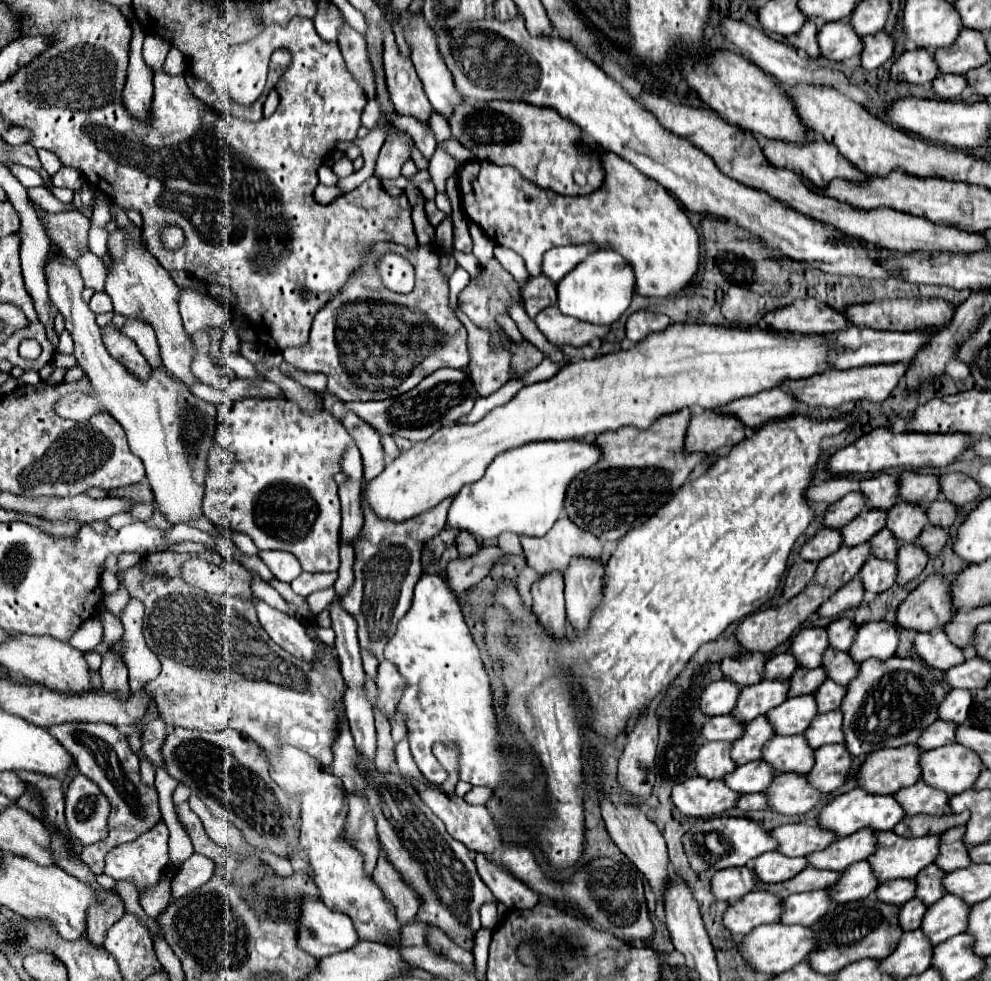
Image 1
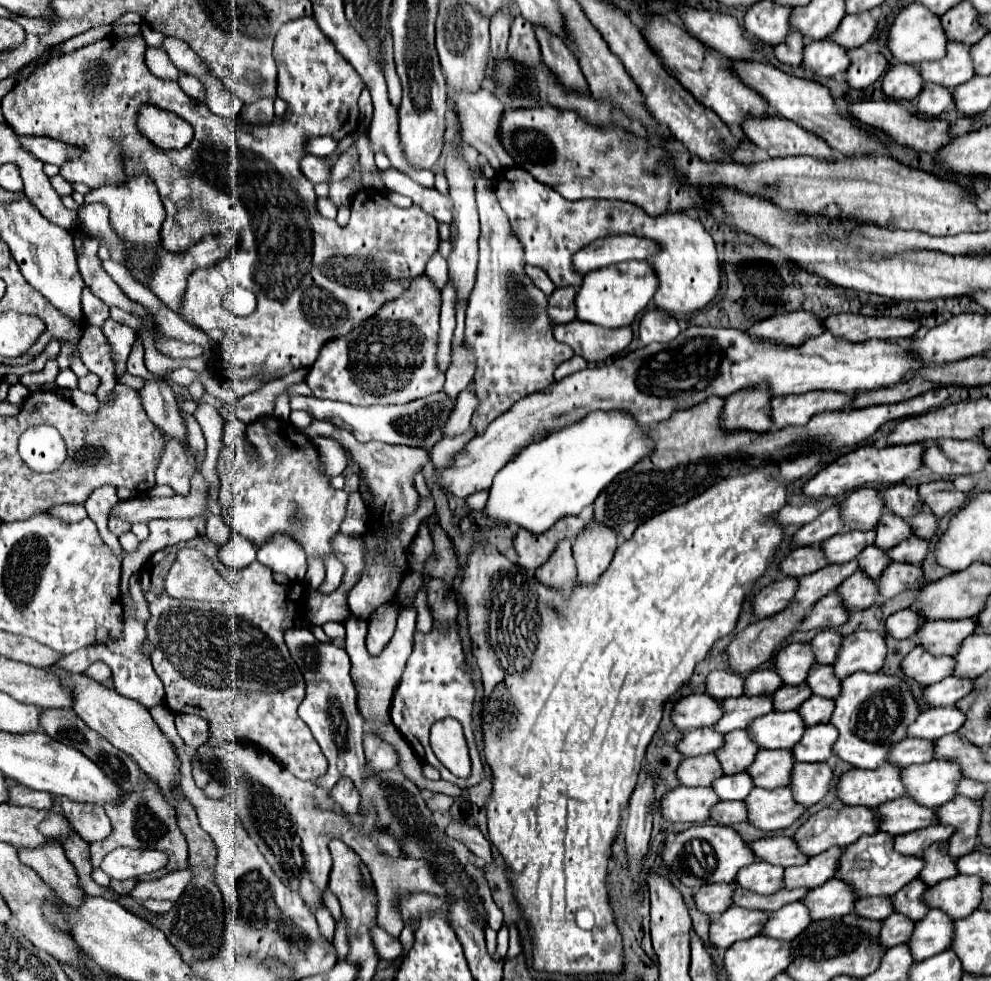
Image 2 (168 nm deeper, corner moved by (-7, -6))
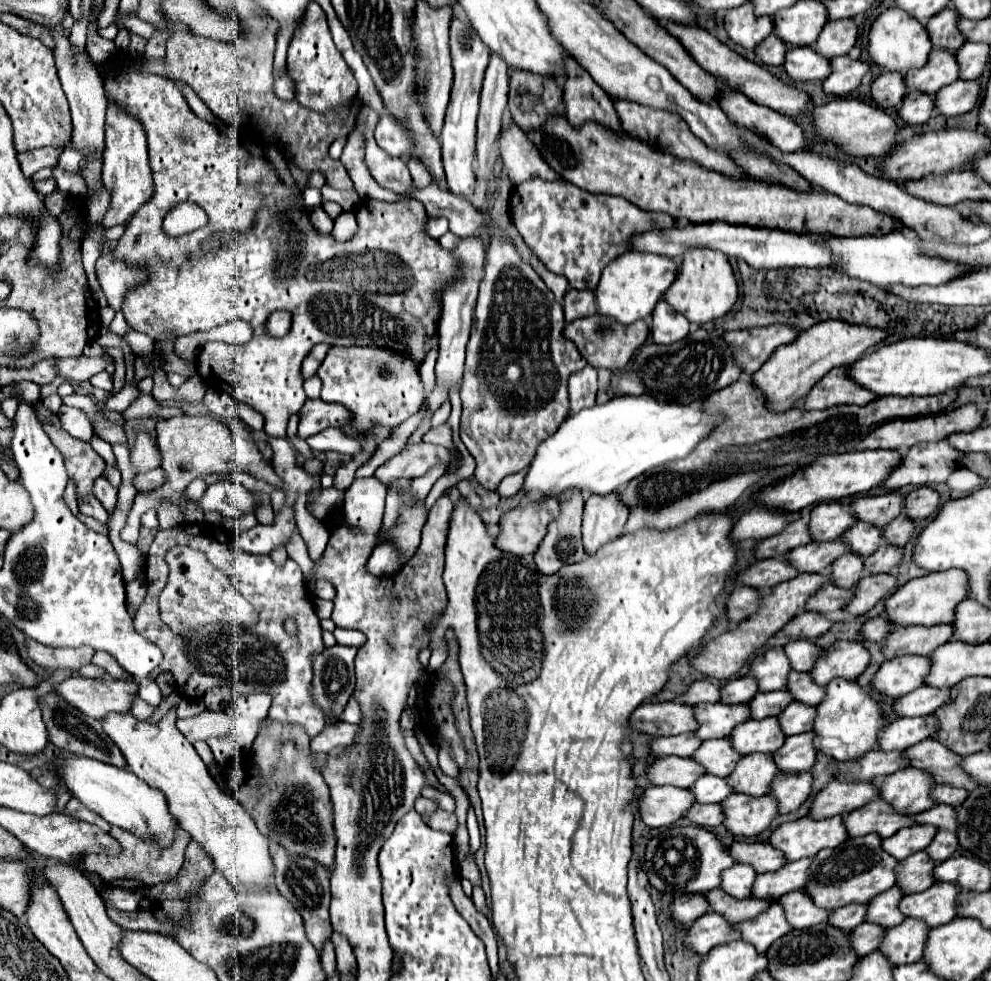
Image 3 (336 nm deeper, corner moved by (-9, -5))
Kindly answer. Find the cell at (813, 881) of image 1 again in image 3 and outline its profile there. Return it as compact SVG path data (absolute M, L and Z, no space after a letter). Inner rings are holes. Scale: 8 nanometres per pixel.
M722 888L720 890L710 890L706 892L706 898L710 902L710 908L714 912L724 914L730 922L744 922L744 920L752 920L758 914L762 914L764 910L768 910L776 898L734 898L730 894L726 894Z

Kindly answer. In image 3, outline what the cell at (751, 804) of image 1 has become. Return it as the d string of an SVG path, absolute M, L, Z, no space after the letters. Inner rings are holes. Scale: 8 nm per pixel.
M696 804L696 806L692 806L692 810L688 810L688 814L684 818L692 820L698 826L712 828L712 826L720 826L724 822L724 808L720 804Z

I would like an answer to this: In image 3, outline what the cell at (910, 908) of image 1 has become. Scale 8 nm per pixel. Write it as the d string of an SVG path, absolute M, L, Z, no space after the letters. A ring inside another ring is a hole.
M864 922L856 930L852 930L852 946L856 946L856 952L866 956L878 948L886 934L886 928L874 922Z

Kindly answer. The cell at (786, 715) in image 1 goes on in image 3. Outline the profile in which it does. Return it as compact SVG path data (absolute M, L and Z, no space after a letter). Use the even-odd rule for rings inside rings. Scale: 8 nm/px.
M762 718L762 720L748 720L744 726L736 726L736 730L728 736L732 746L740 750L742 756L752 752L774 754L786 740L778 718Z

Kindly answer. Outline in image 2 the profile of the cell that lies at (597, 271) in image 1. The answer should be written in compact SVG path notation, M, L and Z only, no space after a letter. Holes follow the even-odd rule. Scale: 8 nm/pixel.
M630 261L630 263L620 263L618 267L610 265L590 271L576 293L576 317L580 321L588 321L606 329L632 325L638 313L646 309L656 289L658 289L658 277L654 275L654 267L650 263Z

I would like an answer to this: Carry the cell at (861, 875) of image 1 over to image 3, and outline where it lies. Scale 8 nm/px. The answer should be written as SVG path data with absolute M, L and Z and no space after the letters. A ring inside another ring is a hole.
M794 890L790 894L780 896L780 904L784 906L792 928L808 928L820 922L828 922L830 916L830 910L818 908L806 890Z

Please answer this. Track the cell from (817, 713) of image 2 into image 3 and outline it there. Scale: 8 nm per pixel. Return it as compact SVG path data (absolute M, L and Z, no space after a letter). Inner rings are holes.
M792 702L784 714L778 716L780 724L784 726L784 734L800 734L800 732L810 732L814 728L816 720L816 706L802 704L802 702Z

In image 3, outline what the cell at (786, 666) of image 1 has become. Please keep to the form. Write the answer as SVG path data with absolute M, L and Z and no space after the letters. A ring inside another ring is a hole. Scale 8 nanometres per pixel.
M742 676L742 678L726 682L722 690L724 690L724 698L720 698L720 702L744 704L744 702L750 702L758 694L758 682L752 676Z

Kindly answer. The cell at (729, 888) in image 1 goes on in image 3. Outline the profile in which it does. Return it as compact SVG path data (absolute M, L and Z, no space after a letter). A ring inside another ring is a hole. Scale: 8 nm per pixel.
M682 894L674 898L674 902L670 904L672 918L682 924L694 922L696 918L704 916L708 910L710 910L710 904L704 894Z

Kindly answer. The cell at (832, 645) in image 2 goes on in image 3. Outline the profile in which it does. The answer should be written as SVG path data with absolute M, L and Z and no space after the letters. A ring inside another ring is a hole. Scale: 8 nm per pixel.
M792 640L784 646L784 652L792 662L792 670L798 672L810 672L816 660L824 654L824 650L810 640Z

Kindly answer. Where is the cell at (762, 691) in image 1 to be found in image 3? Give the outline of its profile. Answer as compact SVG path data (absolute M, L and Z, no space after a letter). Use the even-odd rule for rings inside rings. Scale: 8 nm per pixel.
M704 704L694 706L696 720L700 728L696 734L700 734L702 740L708 738L726 738L732 734L732 730L750 720L750 706L748 704Z

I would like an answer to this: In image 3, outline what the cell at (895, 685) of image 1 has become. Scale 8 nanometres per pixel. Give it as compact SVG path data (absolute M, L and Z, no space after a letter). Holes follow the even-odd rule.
M836 678L826 686L824 702L818 704L816 716L816 748L824 754L832 756L840 762L854 762L860 760L866 752L878 746L880 732L890 724L890 720L882 712L882 702L876 698L874 692L866 692L856 680Z

